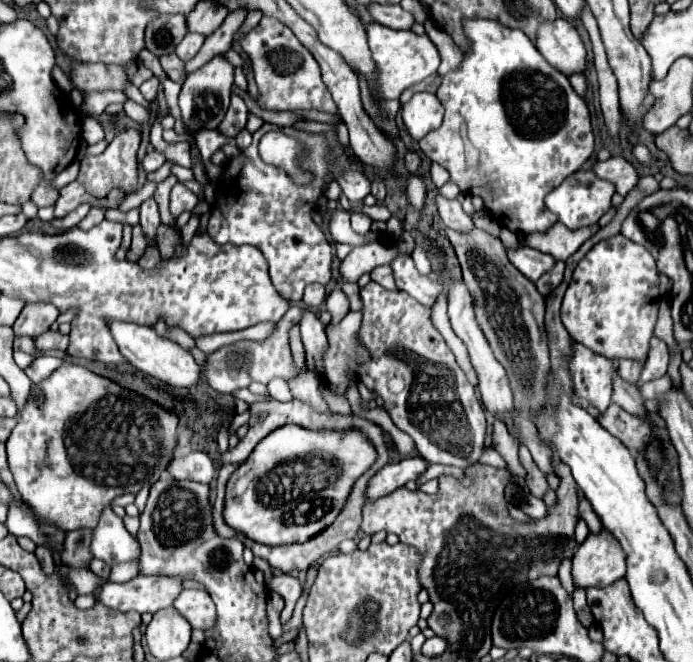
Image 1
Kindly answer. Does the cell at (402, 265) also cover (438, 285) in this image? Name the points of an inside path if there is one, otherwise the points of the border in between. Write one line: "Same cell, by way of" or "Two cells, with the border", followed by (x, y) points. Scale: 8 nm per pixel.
Same cell, by way of (435, 286)

